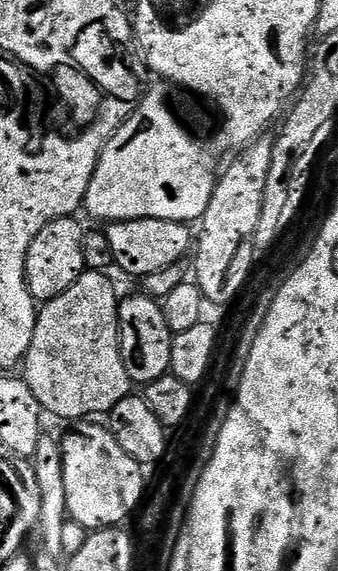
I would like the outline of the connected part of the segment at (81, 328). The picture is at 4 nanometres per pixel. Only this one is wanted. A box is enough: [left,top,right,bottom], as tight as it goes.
[22,268,134,420]

